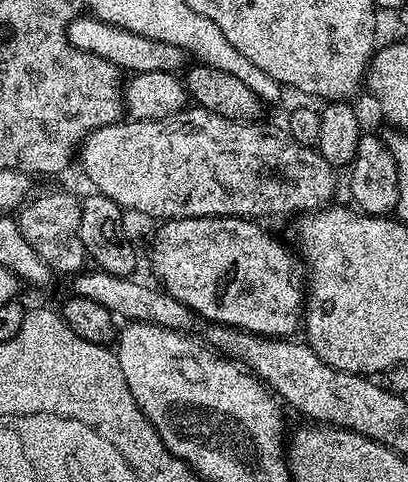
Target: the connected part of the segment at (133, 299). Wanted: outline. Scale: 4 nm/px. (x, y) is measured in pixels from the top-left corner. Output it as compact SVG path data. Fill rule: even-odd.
M86 268L73 279L74 294L84 296L88 300L96 300L96 304L104 304L108 312L119 319L129 322L154 322L169 330L189 331L192 312L180 300L159 288L157 285L145 286L142 282L134 282L133 277L121 278L97 268Z

